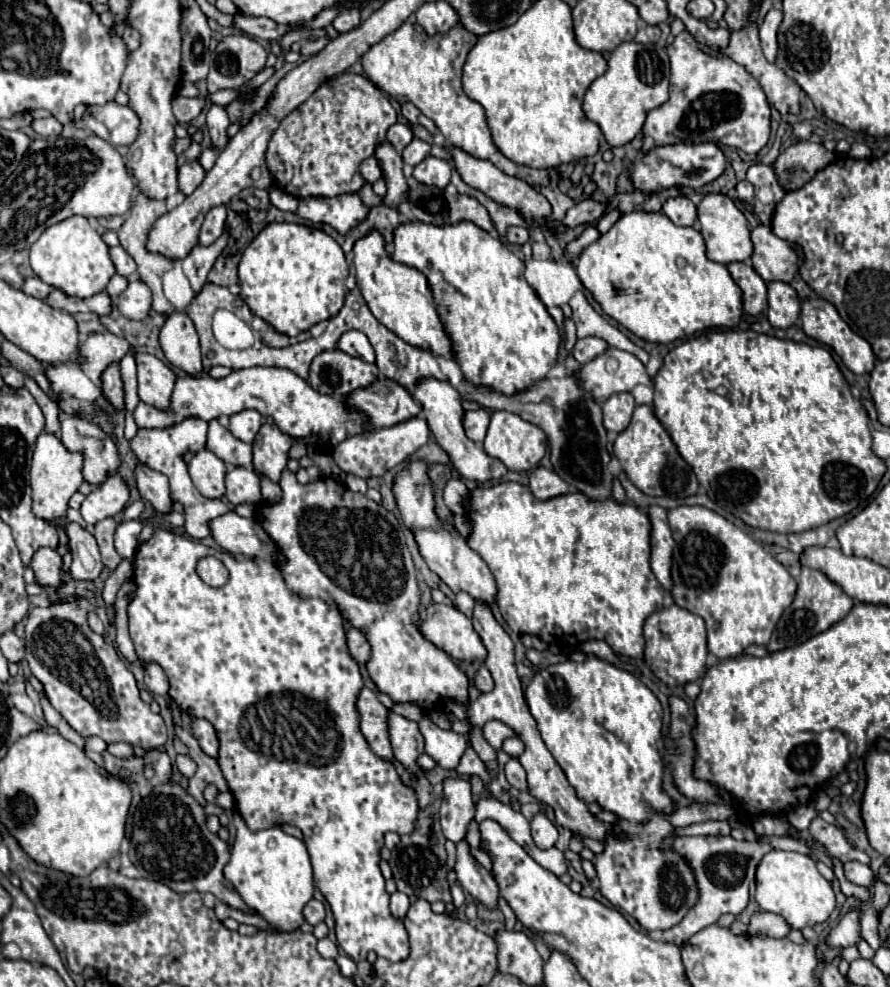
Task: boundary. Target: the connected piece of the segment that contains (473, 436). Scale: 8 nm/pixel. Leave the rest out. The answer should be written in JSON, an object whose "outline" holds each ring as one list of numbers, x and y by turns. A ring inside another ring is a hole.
{"outline":[[477,409,477,411,465,411,463,417,463,427,465,433,471,441,475,443,483,443,485,433,487,433,487,425,489,425,489,413,485,409]]}

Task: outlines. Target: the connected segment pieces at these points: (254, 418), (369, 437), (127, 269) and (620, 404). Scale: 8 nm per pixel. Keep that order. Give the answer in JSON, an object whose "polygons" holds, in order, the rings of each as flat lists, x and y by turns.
{"polygons":[[[243,409,241,413,233,413,233,417,229,417,229,431,237,439,241,439,245,443,251,443,255,439,255,435,257,435,261,423,263,423,263,419,261,419,261,415,257,411]],[[411,417,409,421,401,421,401,425,391,425,383,429,367,429,353,437,347,437,333,449,333,459,341,471,359,475,363,479,383,475,385,471,403,463,413,451,429,441,429,427,423,417]],[[121,245,119,247,111,247,109,251,111,251,111,259,113,259,113,265,115,265,117,273,123,275,123,277,129,277,137,267,133,257,129,257,129,253,125,253,125,249,121,249]],[[617,393,603,401,603,425,609,431,623,431,633,415,635,399,631,393]]]}

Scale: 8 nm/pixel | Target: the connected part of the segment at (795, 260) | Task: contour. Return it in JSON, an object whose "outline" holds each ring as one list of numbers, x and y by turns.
{"outline":[[759,225,751,231,751,239,755,251,751,255,755,271,769,281,793,281,799,271,799,255,797,251,783,239,779,239,769,227]]}

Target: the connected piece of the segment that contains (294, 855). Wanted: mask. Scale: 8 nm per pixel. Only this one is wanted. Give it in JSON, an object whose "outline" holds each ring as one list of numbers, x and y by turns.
{"outline":[[233,815,237,827,235,843,231,847,231,859,225,865,225,879,235,887,245,905,259,913,277,933,297,931,303,923,303,907,313,897,311,861,305,843,293,835,287,835,279,827,249,831,239,815]]}

